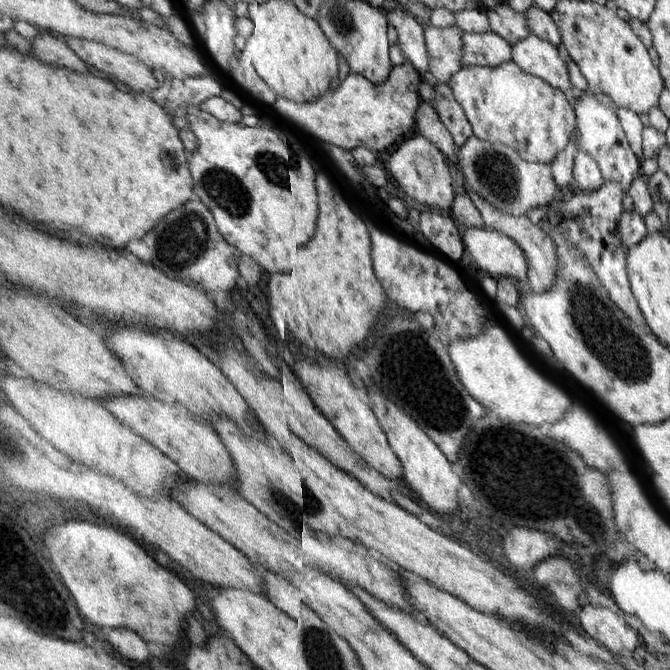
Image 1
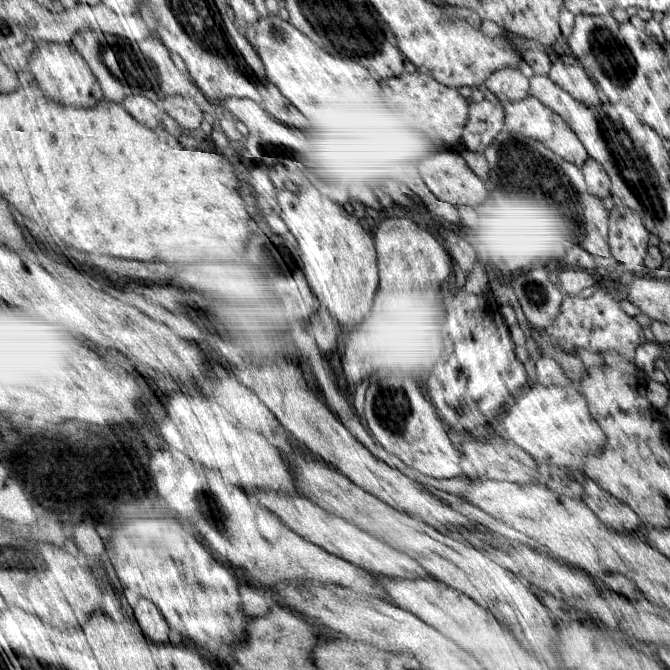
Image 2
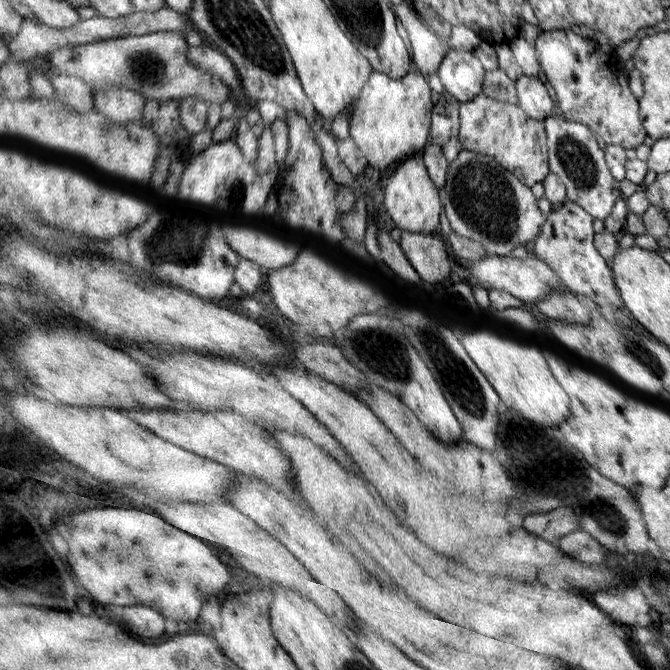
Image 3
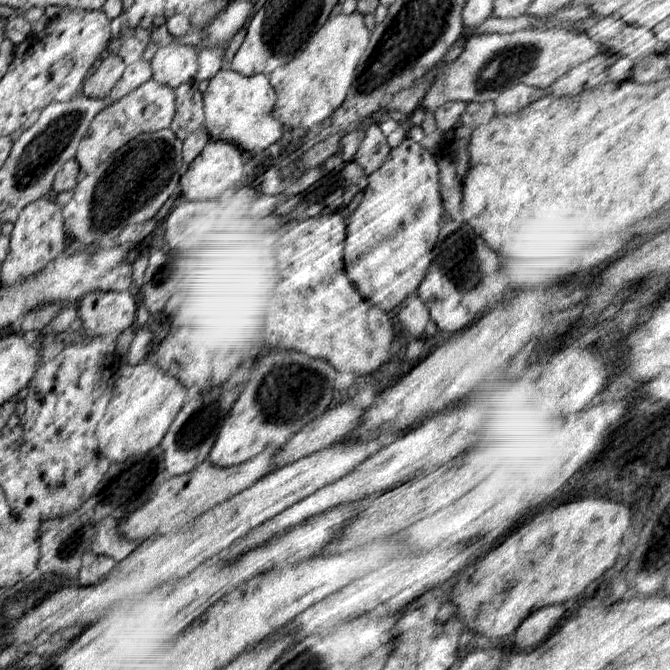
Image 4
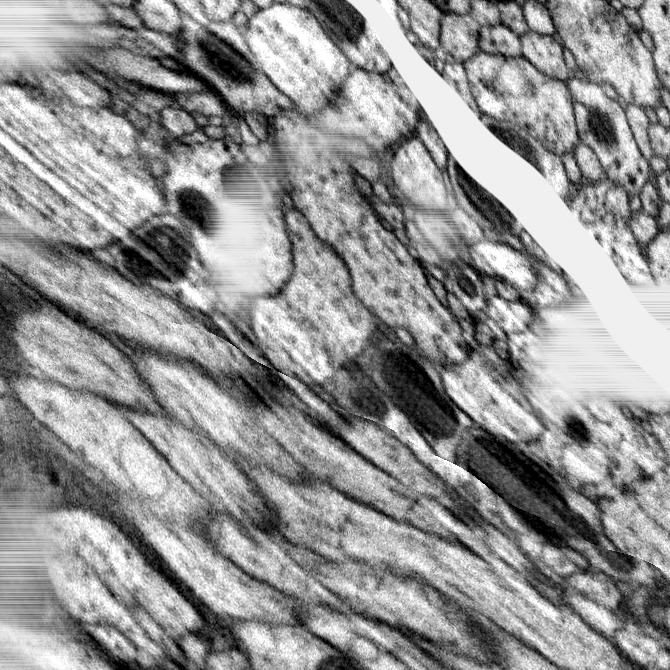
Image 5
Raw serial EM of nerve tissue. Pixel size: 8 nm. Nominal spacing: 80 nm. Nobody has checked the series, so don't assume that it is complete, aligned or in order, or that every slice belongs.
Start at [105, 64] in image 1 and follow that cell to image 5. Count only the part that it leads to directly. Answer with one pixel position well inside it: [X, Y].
[81, 90]

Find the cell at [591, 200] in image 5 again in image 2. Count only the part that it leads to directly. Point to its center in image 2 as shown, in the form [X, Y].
[629, 239]

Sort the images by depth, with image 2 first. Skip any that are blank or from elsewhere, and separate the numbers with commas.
2, 4, 3, 5, 1

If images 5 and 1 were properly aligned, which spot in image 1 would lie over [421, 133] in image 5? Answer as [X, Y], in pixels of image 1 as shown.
[427, 133]

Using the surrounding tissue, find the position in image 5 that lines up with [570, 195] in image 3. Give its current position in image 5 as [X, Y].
[602, 172]

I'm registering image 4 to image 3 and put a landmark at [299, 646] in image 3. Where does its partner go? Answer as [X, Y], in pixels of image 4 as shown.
[383, 650]

